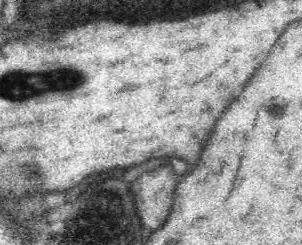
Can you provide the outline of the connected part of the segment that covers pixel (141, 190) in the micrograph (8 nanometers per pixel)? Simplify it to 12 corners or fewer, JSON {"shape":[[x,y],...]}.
{"shape":[[172,166],[140,175],[130,191],[143,229],[158,229],[178,181]]}

